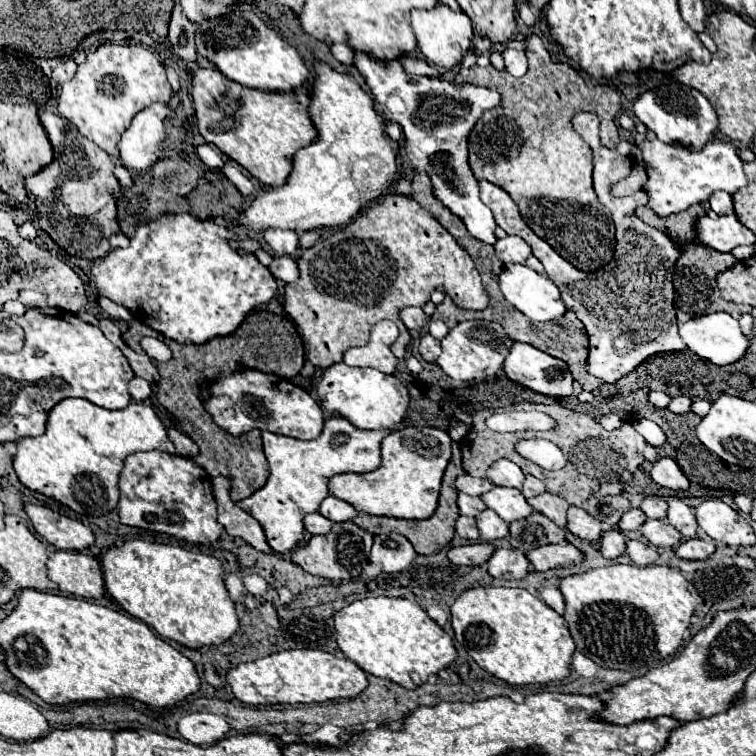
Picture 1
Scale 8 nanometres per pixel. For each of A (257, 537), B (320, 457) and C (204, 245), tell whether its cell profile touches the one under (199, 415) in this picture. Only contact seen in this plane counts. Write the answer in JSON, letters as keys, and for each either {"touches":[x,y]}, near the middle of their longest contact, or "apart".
{"A":{"touches":[229,487]},"B":{"touches":[268,469]},"C":{"touches":[191,343]}}

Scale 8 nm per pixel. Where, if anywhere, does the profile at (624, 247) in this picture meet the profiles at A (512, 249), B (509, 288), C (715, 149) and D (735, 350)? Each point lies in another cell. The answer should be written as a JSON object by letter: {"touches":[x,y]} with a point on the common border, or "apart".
{"A":{"touches":[523,240]},"B":{"touches":[559,291]},"C":{"touches":[647,194]},"D":{"touches":[681,338]}}

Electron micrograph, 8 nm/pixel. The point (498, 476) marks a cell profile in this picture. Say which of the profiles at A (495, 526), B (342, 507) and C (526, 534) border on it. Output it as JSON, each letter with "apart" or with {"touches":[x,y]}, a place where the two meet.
{"A":"apart","B":"apart","C":"apart"}

